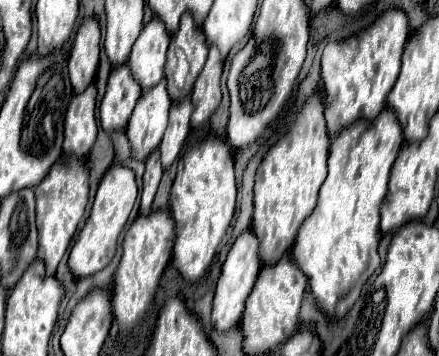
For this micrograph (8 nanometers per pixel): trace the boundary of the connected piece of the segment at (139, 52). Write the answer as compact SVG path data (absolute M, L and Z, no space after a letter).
M154 16L140 32L136 44L132 46L128 66L132 74L142 86L142 92L156 86L164 76L166 50L168 50L170 34L164 24Z

